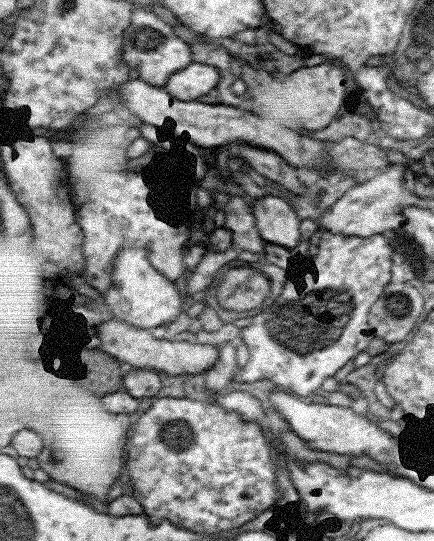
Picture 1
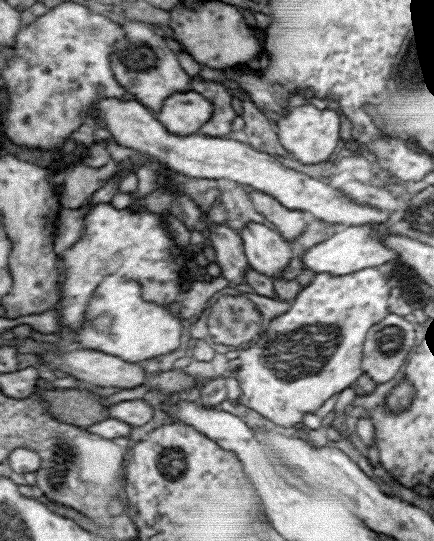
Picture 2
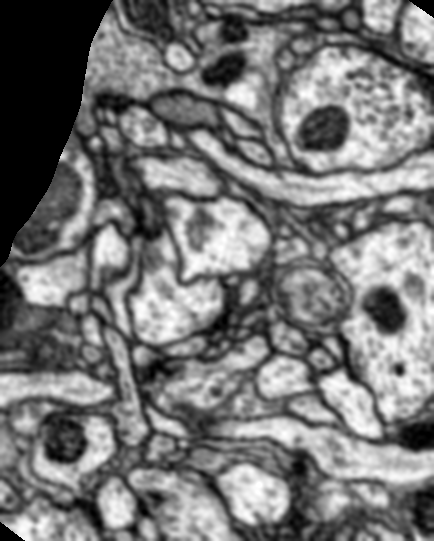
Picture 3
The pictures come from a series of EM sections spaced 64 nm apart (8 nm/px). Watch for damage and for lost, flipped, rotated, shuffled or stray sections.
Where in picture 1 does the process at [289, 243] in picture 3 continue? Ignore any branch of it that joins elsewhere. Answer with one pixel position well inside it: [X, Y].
[209, 320]

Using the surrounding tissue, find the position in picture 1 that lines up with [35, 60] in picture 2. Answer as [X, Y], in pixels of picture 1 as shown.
[39, 44]

